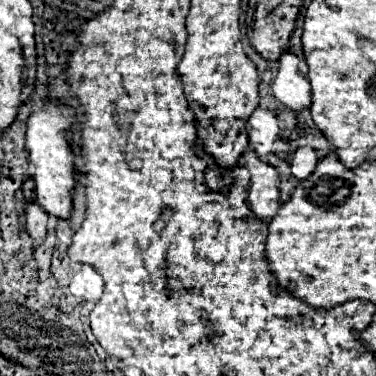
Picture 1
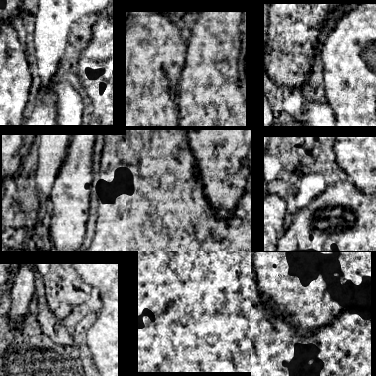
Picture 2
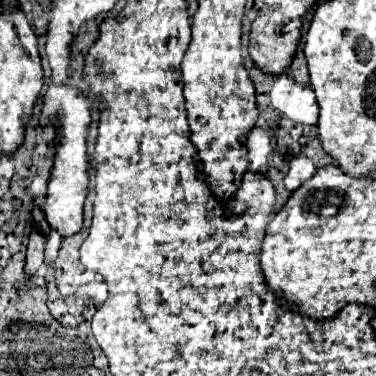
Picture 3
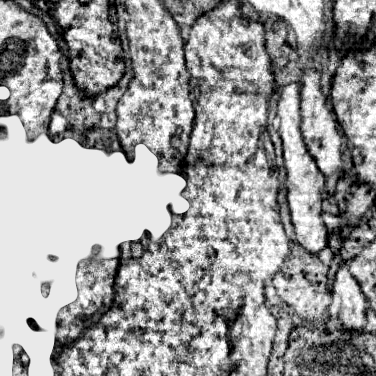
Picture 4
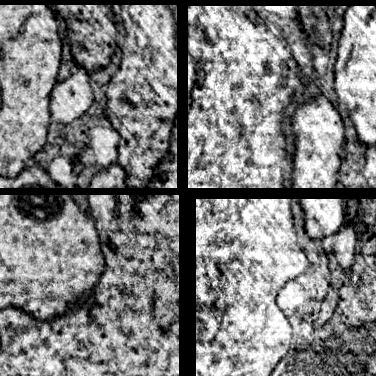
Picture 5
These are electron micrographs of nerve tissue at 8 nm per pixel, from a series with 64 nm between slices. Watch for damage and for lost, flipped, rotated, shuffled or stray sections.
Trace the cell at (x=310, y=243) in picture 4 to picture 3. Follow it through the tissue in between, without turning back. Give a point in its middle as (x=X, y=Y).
(x=64, y=107)

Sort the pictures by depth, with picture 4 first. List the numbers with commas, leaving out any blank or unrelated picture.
4, 2, 3, 5, 1

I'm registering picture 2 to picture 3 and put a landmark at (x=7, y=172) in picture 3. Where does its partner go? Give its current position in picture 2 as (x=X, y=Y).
(x=8, y=181)

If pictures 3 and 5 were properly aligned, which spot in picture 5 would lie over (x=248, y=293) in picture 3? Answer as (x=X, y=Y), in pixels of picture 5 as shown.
(x=117, y=299)

